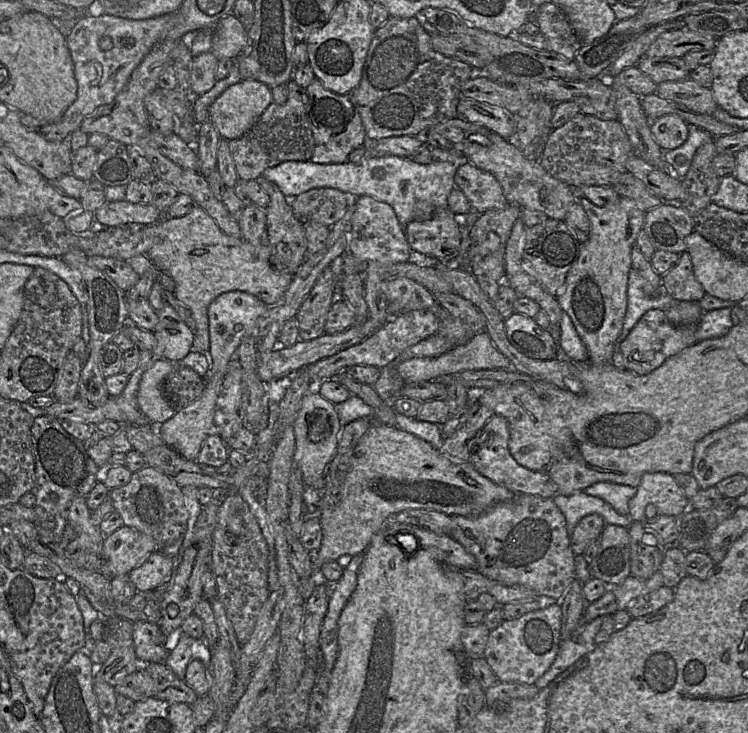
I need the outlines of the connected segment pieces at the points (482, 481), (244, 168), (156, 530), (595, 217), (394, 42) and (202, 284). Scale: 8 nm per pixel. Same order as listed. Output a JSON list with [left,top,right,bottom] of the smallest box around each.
[[299,423,515,600],[228,80,314,180],[108,466,188,551],[558,195,645,364],[350,17,476,142],[145,205,293,354]]

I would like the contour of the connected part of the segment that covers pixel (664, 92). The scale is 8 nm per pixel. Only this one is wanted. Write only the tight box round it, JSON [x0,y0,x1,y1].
[655,78,718,115]

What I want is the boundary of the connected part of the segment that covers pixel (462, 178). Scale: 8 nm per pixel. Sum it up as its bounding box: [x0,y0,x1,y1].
[454,161,508,214]

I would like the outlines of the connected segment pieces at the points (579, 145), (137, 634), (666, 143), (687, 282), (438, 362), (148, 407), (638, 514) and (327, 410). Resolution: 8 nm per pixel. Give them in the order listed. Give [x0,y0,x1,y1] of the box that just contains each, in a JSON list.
[[539,112,633,188],[132,621,170,664],[650,114,688,149],[662,251,706,302],[396,333,512,384],[137,359,176,426],[629,472,690,522],[292,390,342,491]]

